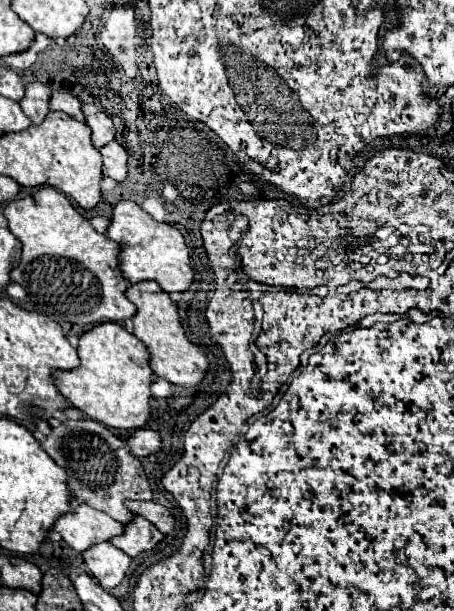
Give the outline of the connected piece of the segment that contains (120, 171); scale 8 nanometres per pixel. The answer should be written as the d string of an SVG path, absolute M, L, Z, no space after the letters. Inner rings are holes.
M113 140L101 148L103 154L103 174L123 182L127 176L127 152Z

